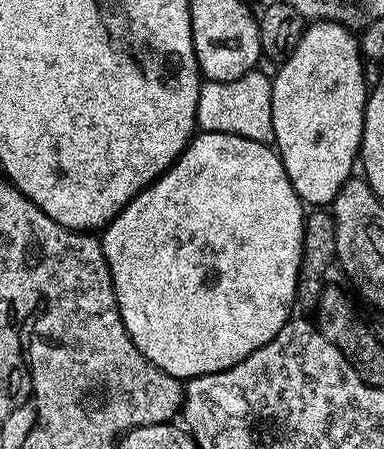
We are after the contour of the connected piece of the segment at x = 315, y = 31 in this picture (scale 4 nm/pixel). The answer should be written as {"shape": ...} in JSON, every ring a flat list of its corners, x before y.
{"shape":[[314,21,307,24,302,30,300,43,292,51,292,55,286,61,277,66,278,81,276,77,276,152,284,163,284,171,296,191,296,195,307,206,326,207,334,200,334,196,340,191,340,187,355,172,356,162,360,157,362,147,362,132,364,131,364,111,366,110,366,98,368,88,364,79,364,58,360,48,360,41,351,30,344,28,338,21]]}

